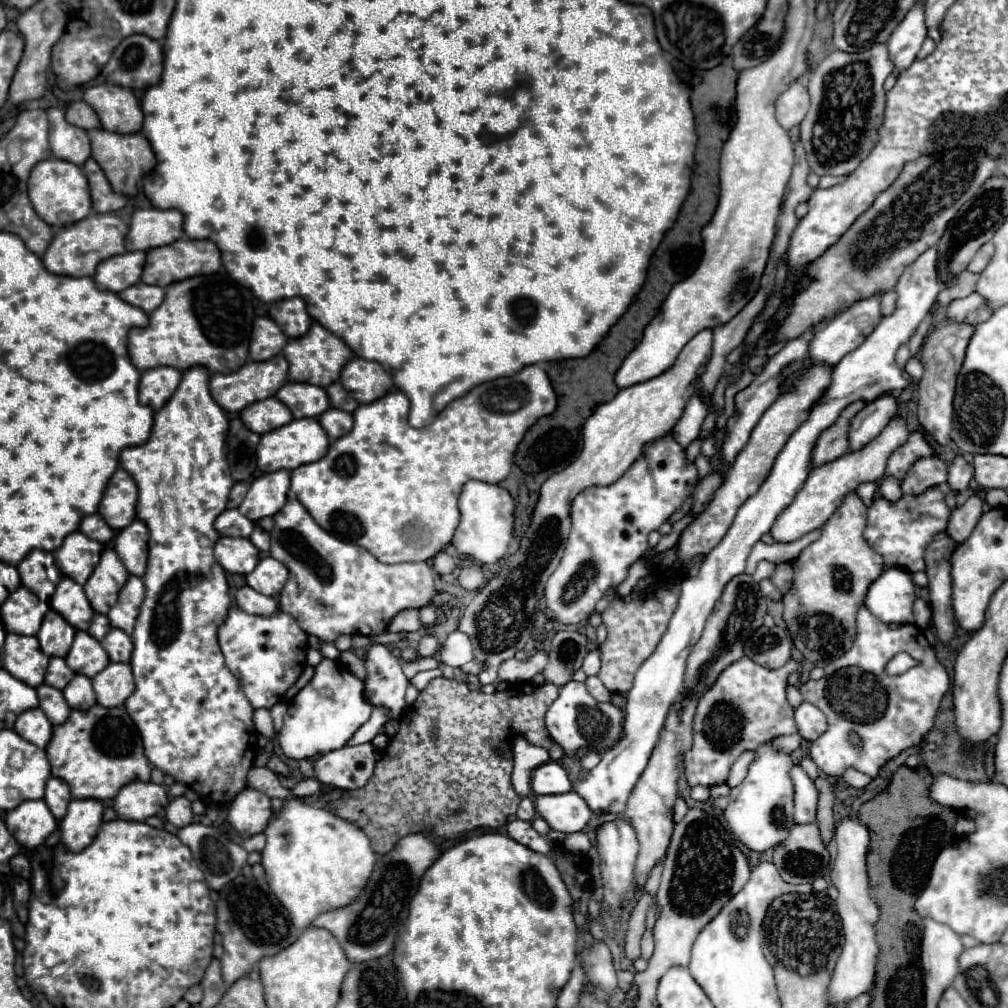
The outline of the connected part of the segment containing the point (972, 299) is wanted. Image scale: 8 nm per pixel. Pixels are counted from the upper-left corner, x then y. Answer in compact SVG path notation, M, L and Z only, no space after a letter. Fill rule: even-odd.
M971 292L965 298L953 300L949 304L949 310L947 310L947 316L951 320L967 322L967 324L973 324L973 326L985 322L987 318L991 318L991 314L993 314L993 308L977 292Z

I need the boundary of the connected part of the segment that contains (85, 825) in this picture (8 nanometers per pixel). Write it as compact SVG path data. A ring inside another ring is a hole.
M71 800L65 818L61 820L61 842L71 852L81 852L87 848L99 826L101 826L103 806L99 800Z

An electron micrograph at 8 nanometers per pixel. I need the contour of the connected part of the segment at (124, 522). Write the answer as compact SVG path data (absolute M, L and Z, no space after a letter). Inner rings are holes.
M117 468L99 504L99 514L113 530L121 530L135 520L135 506L137 486L123 468Z

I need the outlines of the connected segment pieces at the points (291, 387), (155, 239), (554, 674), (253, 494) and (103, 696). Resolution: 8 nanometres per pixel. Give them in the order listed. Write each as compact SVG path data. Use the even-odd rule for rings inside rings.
M287 382L277 398L291 410L293 418L315 418L329 408L329 398L323 388L299 382Z
M135 210L125 248L129 252L147 252L159 246L169 246L179 238L183 238L183 214L179 210Z
M575 628L557 632L545 646L549 656L547 668L543 670L545 682L555 684L557 688L563 688L567 682L571 682L575 670L581 668L587 656L587 644L589 638Z
M277 470L277 472L259 476L251 484L243 502L239 504L239 512L243 516L251 518L253 522L259 518L265 518L265 516L273 516L287 502L289 480L291 480L289 470Z
M111 662L105 670L93 676L93 690L97 694L97 704L107 708L121 706L135 690L131 666Z

